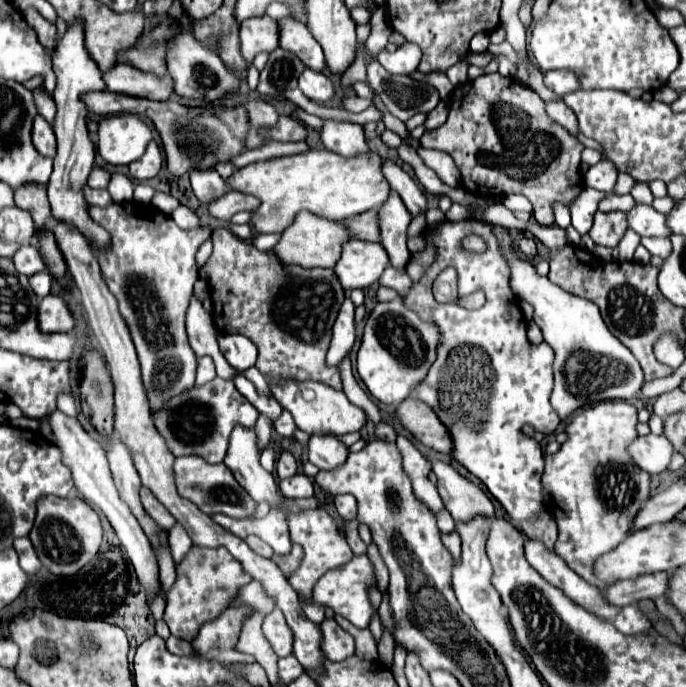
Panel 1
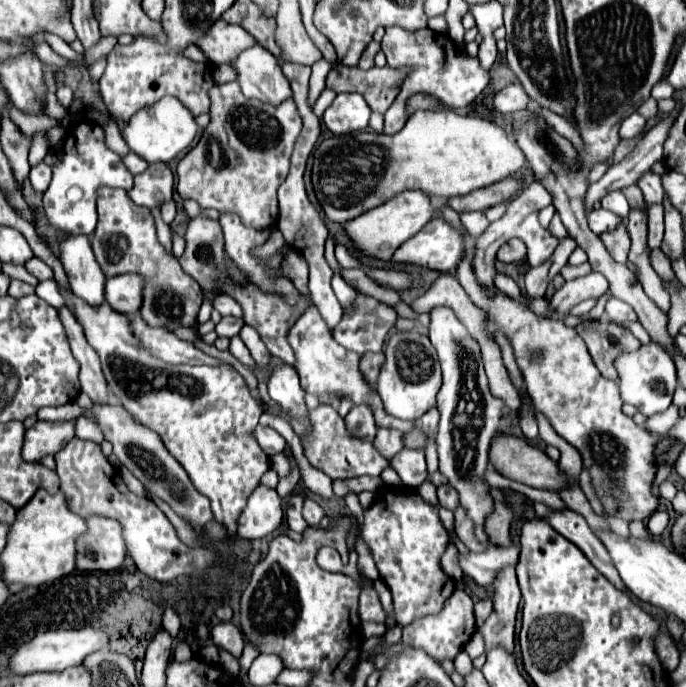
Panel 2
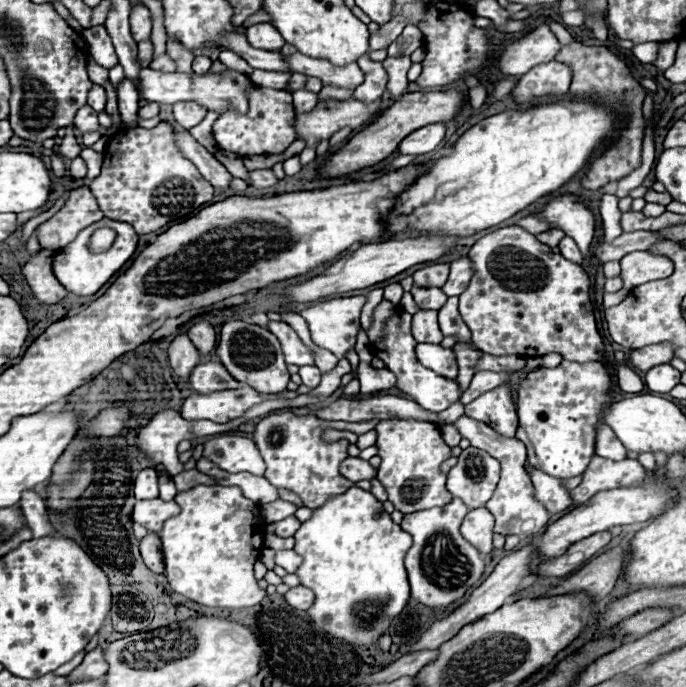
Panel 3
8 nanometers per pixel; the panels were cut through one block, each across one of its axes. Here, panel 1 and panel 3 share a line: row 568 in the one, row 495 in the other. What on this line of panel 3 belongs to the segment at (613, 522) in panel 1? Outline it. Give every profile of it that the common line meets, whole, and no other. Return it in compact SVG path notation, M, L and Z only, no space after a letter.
M594 456L588 464L582 484L572 490L574 506L586 502L600 490L614 490L614 488L628 488L638 486L646 480L646 470L638 460L606 460L600 456Z

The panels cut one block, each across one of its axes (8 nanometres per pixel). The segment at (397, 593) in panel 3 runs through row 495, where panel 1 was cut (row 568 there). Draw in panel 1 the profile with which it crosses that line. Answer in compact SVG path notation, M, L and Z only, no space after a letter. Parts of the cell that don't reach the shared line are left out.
M354 556L348 564L344 564L334 572L328 572L326 576L322 576L322 580L318 580L318 584L314 586L314 602L318 602L320 606L330 606L336 614L344 616L358 628L368 628L372 618L372 606L366 588L372 582L374 582L374 570L368 556Z

